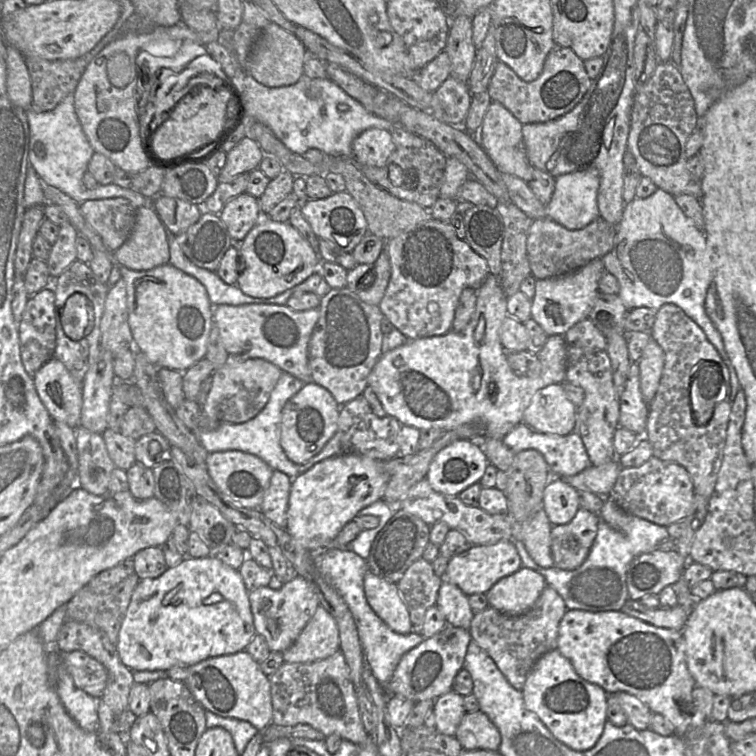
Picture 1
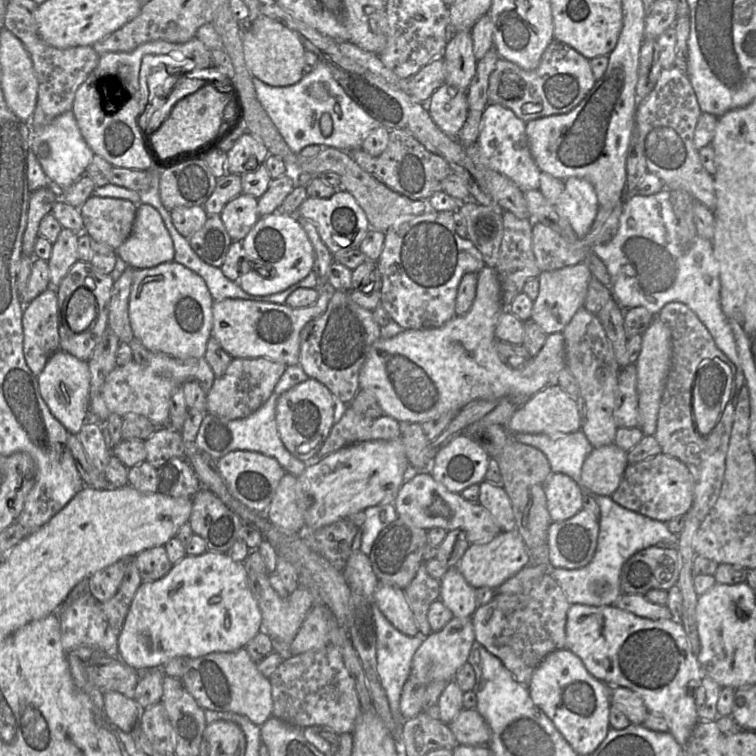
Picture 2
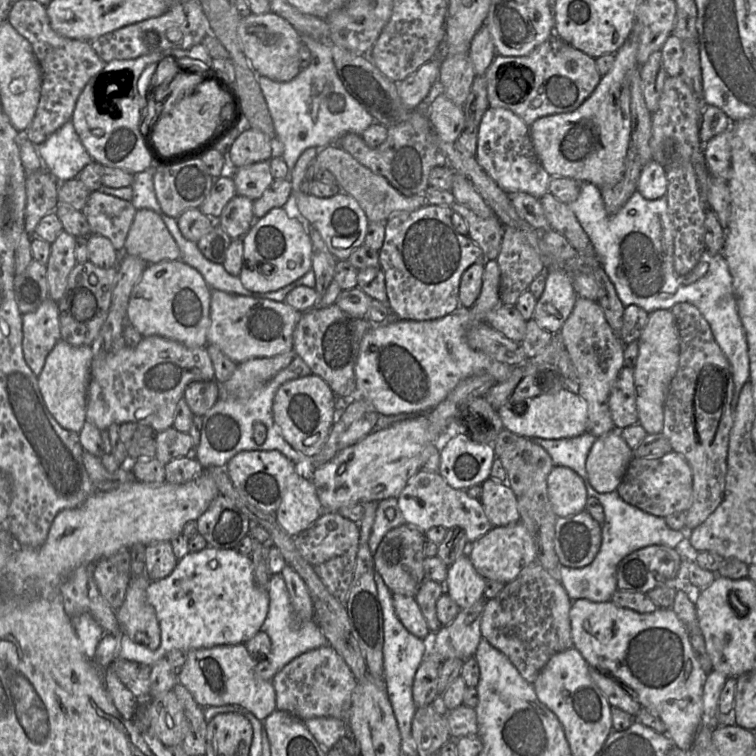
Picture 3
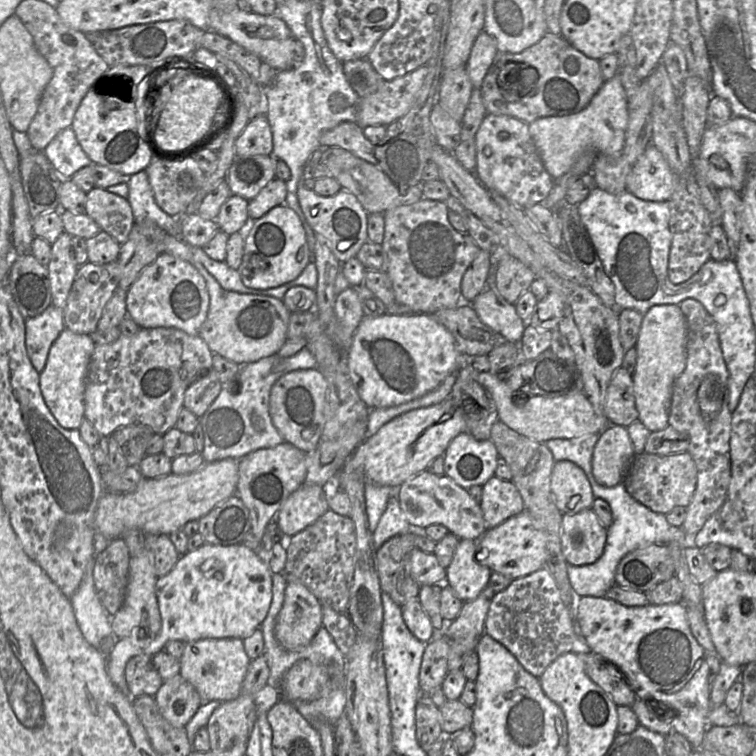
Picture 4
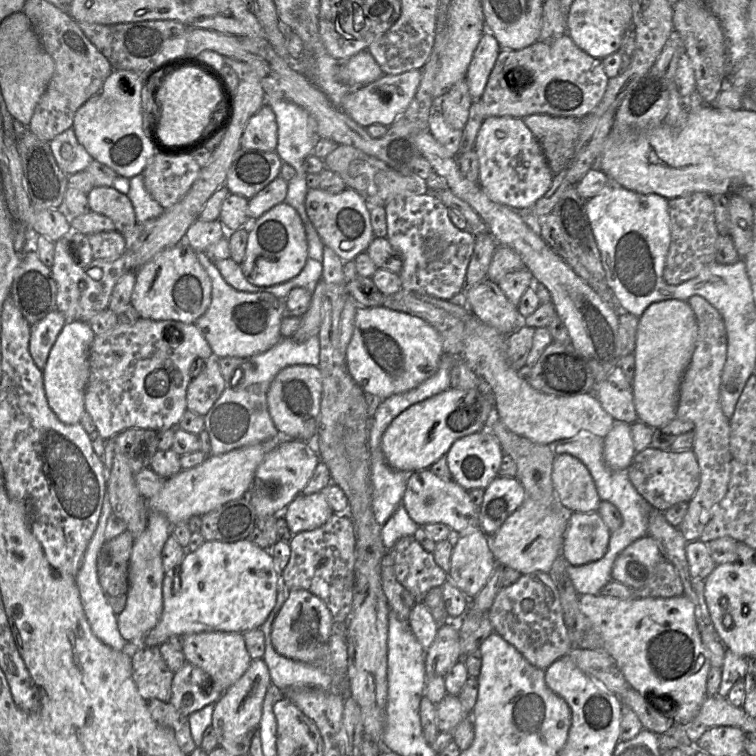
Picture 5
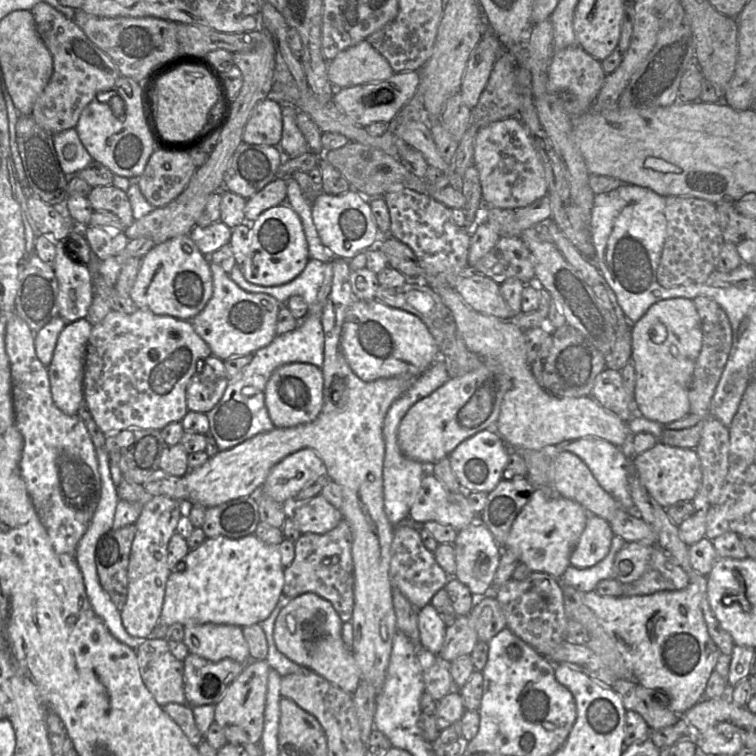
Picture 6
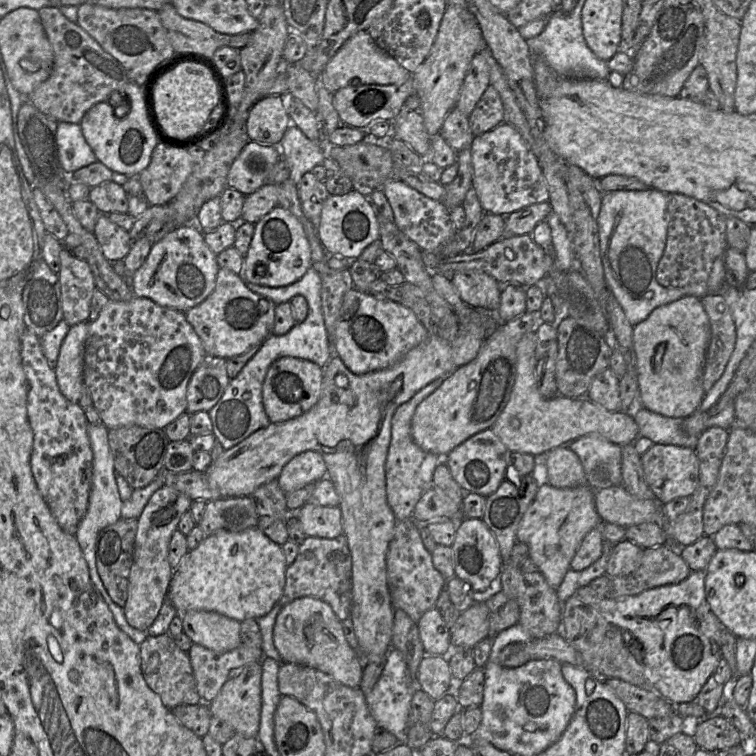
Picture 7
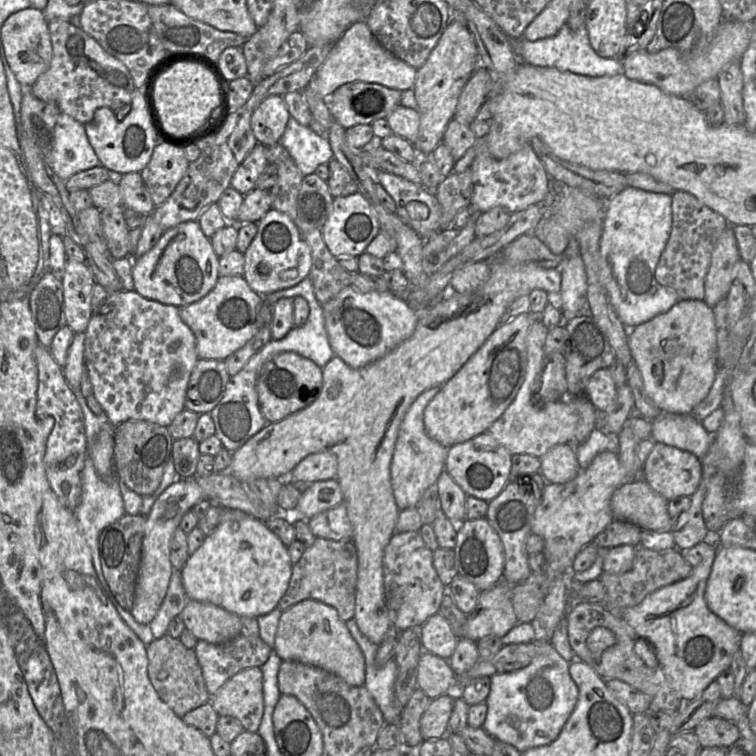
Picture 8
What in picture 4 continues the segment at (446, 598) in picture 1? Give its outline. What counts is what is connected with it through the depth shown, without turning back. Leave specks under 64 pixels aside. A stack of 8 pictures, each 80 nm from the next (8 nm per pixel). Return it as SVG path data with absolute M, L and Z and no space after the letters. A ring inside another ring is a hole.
M460 539L453 559L446 568L445 584L449 585L463 602L475 599L489 583L492 571L476 560L478 540Z

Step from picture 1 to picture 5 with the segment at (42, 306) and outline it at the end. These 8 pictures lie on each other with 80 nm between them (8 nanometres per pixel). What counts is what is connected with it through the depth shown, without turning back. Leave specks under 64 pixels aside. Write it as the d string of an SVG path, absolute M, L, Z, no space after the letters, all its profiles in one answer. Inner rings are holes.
M57 309L30 327L29 352L36 366L43 370L50 350L67 320Z

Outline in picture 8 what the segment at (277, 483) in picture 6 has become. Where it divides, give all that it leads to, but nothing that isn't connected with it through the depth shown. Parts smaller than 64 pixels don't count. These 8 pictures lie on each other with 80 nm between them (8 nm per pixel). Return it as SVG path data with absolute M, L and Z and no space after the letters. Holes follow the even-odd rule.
M329 452L313 453L301 460L286 479L305 483L335 479L337 468L338 462L334 454Z

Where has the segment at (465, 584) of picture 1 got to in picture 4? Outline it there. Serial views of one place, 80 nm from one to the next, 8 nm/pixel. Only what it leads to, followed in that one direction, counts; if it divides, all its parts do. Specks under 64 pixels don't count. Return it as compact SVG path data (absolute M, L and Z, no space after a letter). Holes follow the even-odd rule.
M523 510L498 526L487 529L478 540L476 560L492 572L501 573L513 580L527 576L545 566L546 534L540 528L540 523Z

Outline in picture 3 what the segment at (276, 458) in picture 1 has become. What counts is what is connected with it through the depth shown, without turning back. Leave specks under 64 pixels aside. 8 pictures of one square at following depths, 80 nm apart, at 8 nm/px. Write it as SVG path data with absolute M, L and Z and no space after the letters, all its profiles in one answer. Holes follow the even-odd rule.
M296 355L286 368L278 372L263 387L252 392L249 397L219 398L202 417L200 443L194 448L192 456L206 469L225 467L232 457L242 451L277 450L296 464L300 470L300 467L307 465L307 461L283 438L273 418L273 401L282 384L310 374L311 369L302 358Z

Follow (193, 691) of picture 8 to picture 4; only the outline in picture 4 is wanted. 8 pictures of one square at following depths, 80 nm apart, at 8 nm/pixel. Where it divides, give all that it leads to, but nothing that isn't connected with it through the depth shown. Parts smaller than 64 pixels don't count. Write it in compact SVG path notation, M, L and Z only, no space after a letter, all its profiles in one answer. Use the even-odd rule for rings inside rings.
M146 654L137 655L125 667L125 679L132 698L155 696L164 683L153 666L152 657Z

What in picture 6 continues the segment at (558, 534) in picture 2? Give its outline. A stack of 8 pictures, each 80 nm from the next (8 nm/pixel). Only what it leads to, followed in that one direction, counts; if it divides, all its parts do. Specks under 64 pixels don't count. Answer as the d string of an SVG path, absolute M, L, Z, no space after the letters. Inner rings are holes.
M589 515L585 529L570 555L570 564L577 568L595 565L609 552L614 535L609 521Z

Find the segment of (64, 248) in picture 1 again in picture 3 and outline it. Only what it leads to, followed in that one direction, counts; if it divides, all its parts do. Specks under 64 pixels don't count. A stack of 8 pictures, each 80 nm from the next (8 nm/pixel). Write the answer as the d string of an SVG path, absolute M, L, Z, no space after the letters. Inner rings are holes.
M62 230L51 244L51 254L47 262L49 297L55 302L62 298L70 272L76 265L75 236Z

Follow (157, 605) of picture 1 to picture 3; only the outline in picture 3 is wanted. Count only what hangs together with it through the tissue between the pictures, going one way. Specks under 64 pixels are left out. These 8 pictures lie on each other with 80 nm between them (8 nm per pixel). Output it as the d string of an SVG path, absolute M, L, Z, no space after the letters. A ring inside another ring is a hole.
M207 546L199 552L190 552L186 554L182 559L178 561L176 567L170 575L163 579L150 582L146 590L146 596L148 602L154 607L156 611L156 616L161 631L160 644L155 650L152 650L148 646L141 645L133 641L128 635L122 634L120 638L119 658L138 662L148 666L152 666L158 660L164 658L166 654L173 649L180 649L188 652L192 649L210 648L218 645L244 644L250 640L257 632L261 631L262 625L264 624L269 612L269 592L259 588L255 583L253 575L253 564L250 557L241 555L236 549L217 549Z

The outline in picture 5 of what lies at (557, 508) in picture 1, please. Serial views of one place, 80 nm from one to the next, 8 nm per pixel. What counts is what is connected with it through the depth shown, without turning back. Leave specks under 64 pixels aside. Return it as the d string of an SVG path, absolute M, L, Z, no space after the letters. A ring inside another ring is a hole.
M570 454L555 455L552 481L559 503L572 512L598 511L601 499L588 468Z

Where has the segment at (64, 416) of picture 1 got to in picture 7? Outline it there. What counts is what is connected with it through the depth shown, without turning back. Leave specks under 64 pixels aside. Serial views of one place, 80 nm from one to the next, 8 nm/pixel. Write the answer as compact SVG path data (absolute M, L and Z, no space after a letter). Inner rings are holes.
M89 322L69 328L54 366L58 387L70 402L79 401L84 382L85 341Z

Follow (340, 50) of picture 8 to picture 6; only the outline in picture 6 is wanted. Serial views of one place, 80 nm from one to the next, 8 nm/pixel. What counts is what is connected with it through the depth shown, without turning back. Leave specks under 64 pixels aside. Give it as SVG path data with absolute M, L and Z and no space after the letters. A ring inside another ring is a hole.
M367 40L341 51L327 65L328 80L335 88L384 81L394 73L388 61Z

